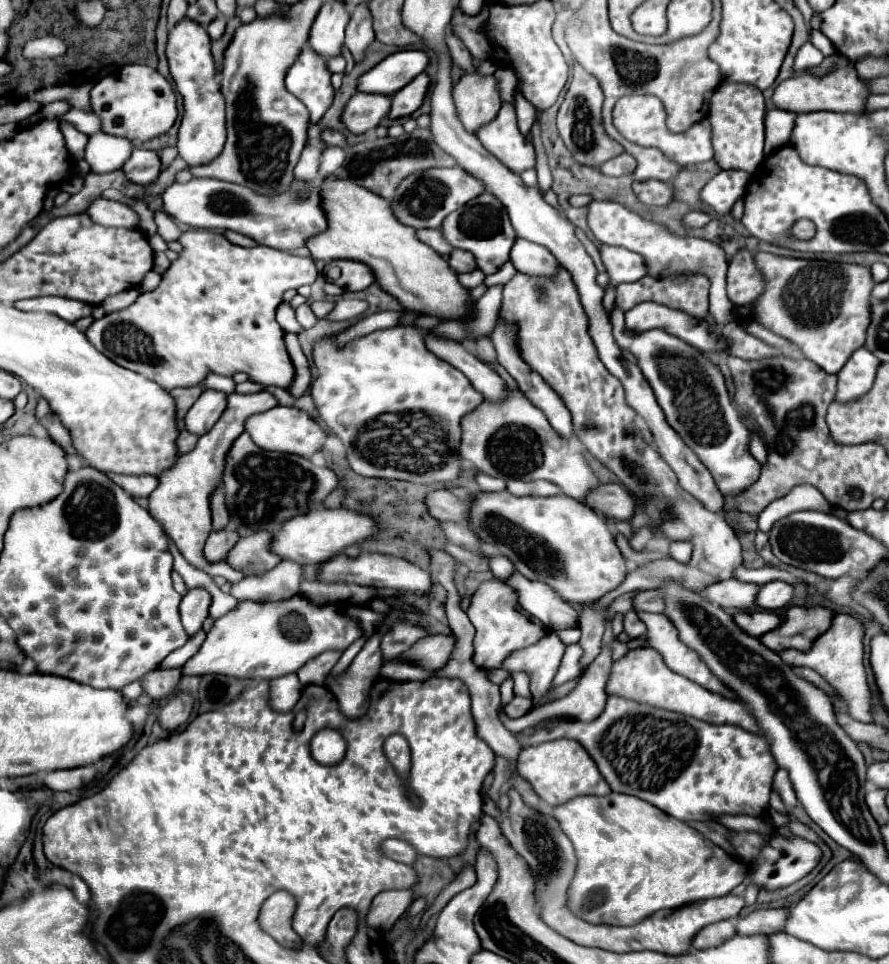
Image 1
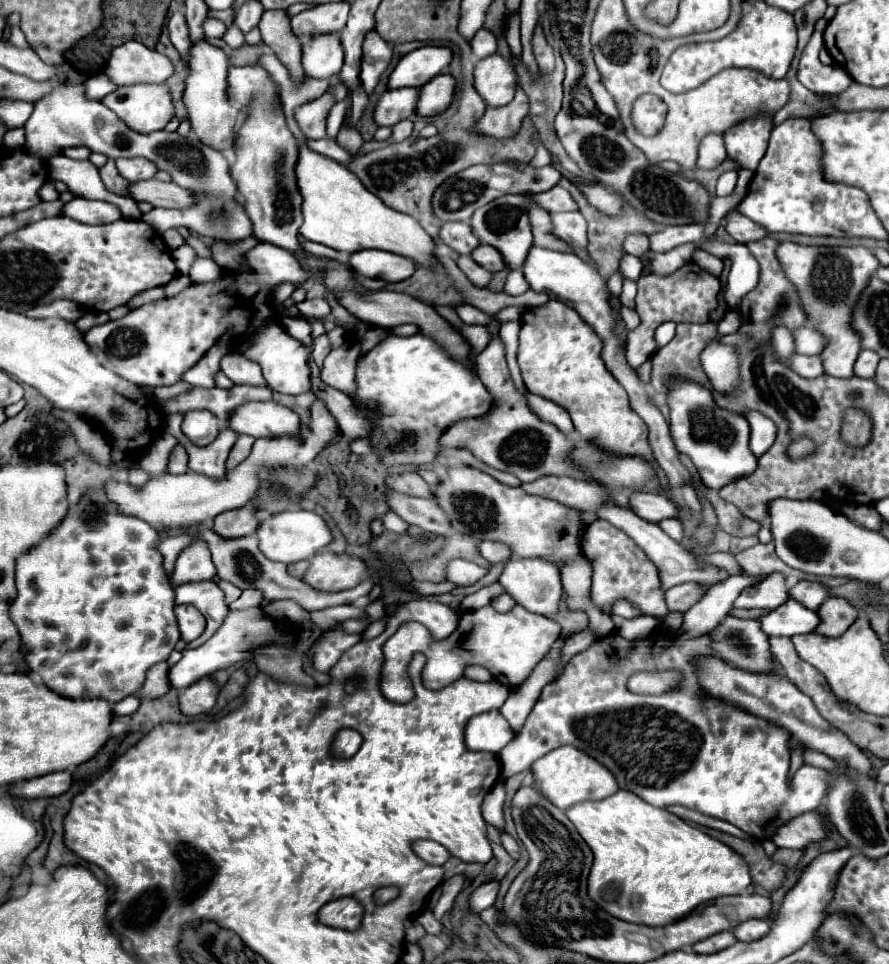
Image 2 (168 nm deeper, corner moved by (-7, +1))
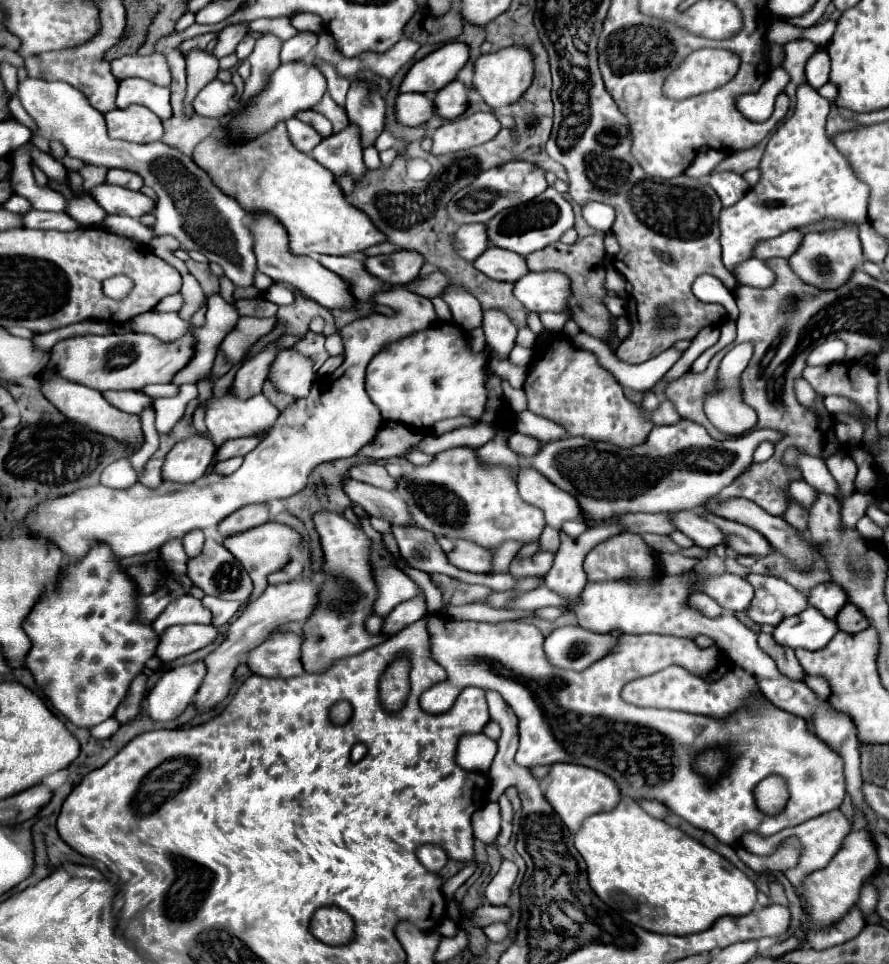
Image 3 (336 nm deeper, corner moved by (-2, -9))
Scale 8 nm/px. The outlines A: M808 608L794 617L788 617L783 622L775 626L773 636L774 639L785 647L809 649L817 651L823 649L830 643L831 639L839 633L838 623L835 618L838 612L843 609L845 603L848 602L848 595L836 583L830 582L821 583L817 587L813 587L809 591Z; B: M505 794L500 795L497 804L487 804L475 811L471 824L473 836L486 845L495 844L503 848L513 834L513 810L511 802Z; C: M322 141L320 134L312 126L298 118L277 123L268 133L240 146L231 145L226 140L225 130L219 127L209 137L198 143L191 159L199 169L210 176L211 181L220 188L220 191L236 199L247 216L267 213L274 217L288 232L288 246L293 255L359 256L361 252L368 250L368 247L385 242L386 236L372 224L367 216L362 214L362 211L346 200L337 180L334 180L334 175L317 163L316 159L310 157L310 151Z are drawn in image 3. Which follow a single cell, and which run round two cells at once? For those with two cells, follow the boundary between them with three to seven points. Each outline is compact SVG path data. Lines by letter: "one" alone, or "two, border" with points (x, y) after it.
A: two, border (809, 606), (814, 606), (825, 616), (834, 619)
B: two, border (495, 804), (500, 811), (500, 829), (495, 838), (495, 843)
C: two, border (285, 122), (285, 129), (289, 140), (300, 151), (309, 154)

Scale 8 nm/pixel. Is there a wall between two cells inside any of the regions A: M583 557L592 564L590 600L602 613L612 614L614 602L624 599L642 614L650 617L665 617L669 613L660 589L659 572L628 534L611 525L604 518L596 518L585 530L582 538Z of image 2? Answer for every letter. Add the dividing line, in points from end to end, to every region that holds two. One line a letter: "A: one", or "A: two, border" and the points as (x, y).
A: one

